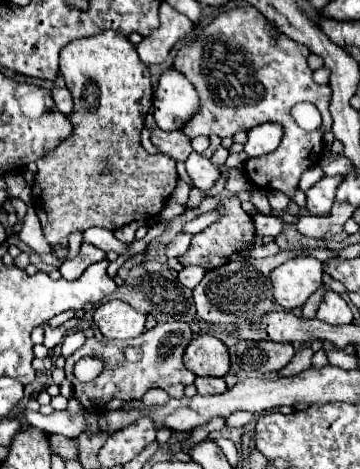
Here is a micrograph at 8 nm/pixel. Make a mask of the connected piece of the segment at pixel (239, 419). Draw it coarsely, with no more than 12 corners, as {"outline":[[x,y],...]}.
{"outline":[[236,412],[226,420],[228,426],[246,426],[256,420],[252,412]]}

